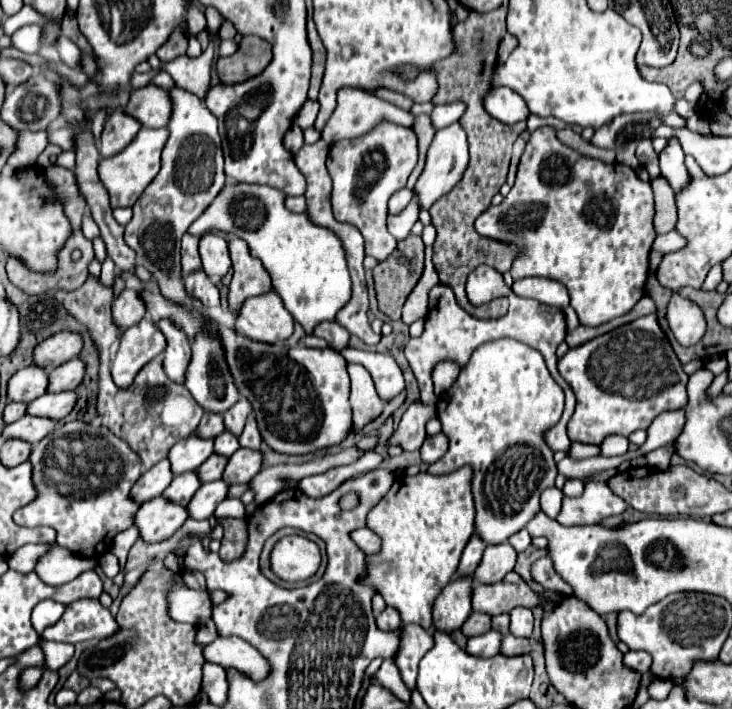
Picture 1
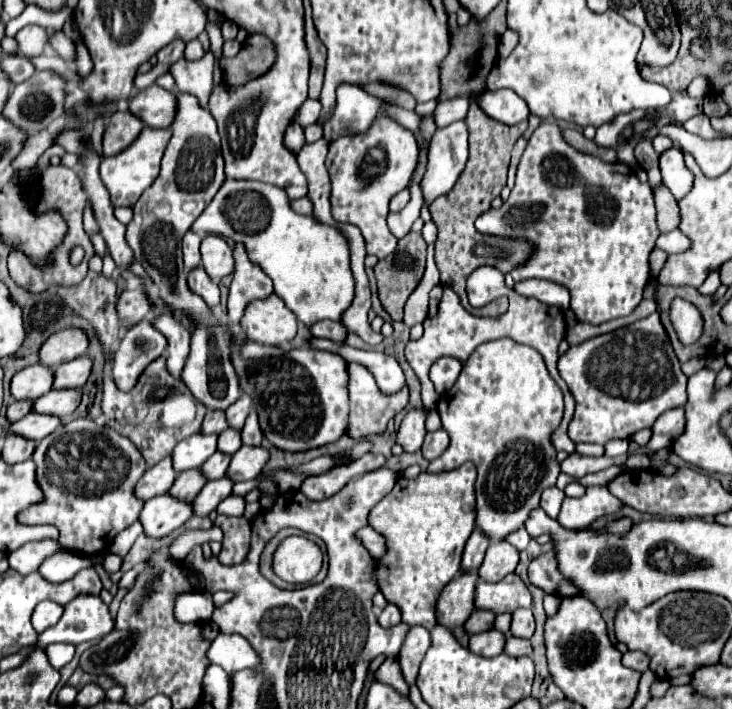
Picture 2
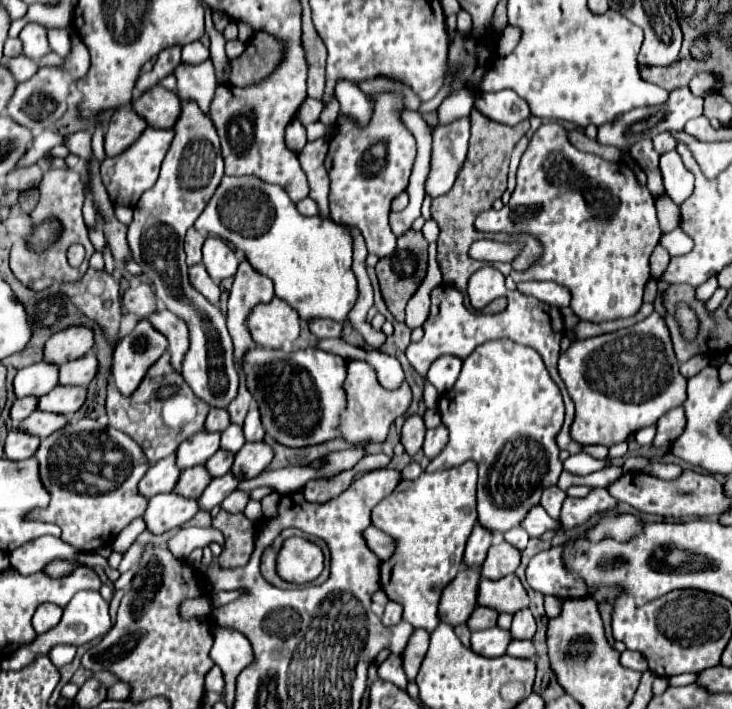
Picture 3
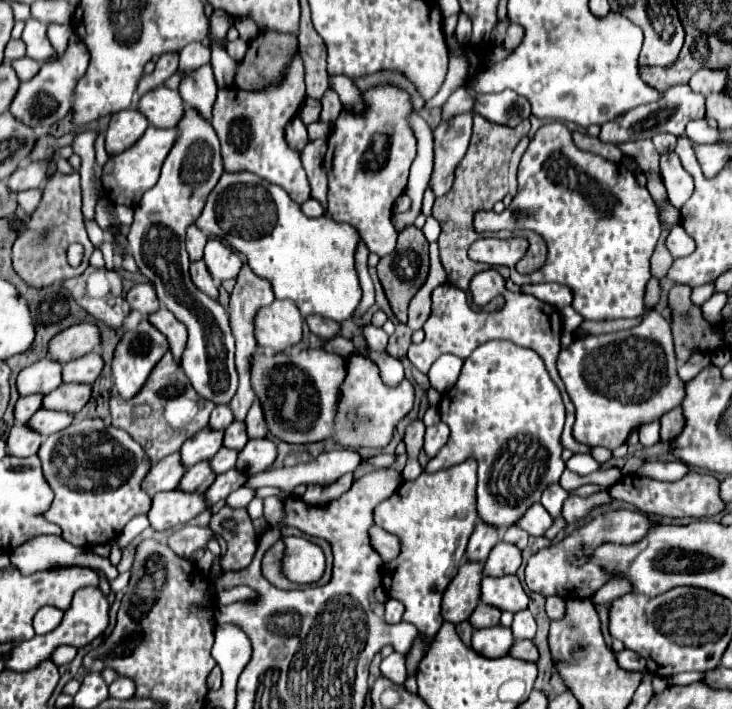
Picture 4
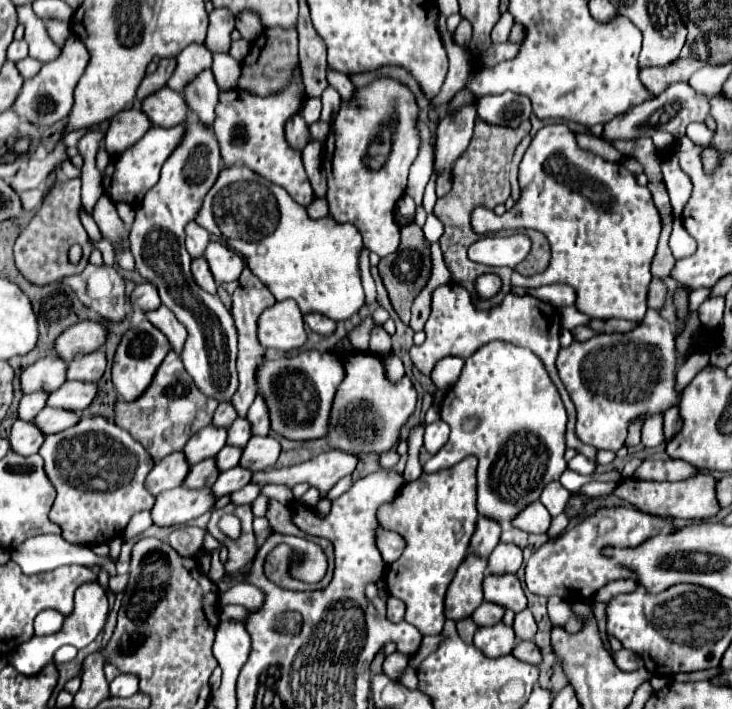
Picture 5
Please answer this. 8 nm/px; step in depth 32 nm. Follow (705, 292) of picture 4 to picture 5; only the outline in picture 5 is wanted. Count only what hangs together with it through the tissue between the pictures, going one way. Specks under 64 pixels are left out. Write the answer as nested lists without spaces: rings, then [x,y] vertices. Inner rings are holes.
[[[710,288],[692,290],[692,294],[690,294],[690,310],[696,310],[704,300],[708,300],[708,294],[710,294]]]

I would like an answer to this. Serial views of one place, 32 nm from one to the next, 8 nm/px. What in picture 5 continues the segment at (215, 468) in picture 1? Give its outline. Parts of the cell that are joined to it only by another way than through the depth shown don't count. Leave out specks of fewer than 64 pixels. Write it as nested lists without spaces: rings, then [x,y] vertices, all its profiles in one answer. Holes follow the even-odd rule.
[[[224,446],[224,448],[216,454],[216,458],[214,458],[214,460],[216,460],[216,468],[218,468],[220,472],[226,472],[226,470],[230,470],[230,468],[238,466],[240,452],[242,452],[242,450],[238,450],[238,448]]]

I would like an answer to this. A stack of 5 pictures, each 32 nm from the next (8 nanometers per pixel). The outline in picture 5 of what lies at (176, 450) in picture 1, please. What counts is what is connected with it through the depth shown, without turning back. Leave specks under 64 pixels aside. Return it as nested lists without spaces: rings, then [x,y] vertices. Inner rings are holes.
[[[206,426],[186,442],[182,452],[184,452],[188,464],[192,466],[206,458],[214,458],[216,452],[220,452],[220,448],[224,446],[224,440],[226,440],[226,428]]]

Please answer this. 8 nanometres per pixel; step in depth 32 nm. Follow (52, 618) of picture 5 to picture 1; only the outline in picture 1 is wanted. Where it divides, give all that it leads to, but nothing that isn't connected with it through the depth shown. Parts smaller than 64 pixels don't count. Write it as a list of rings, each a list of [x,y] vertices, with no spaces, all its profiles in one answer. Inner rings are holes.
[[[42,600],[40,604],[36,604],[34,612],[32,612],[32,624],[34,624],[34,630],[38,634],[42,634],[42,630],[50,624],[54,624],[56,620],[60,620],[60,616],[64,614],[66,610],[66,604],[60,604],[60,602],[54,602],[54,600]]]

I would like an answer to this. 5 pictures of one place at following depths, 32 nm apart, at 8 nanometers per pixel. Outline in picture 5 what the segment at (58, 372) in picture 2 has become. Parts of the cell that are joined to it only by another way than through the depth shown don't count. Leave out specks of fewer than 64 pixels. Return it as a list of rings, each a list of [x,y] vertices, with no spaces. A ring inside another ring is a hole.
[[[96,350],[92,354],[80,356],[72,360],[66,368],[66,380],[80,380],[80,382],[98,382],[104,374],[106,358],[104,350]]]

